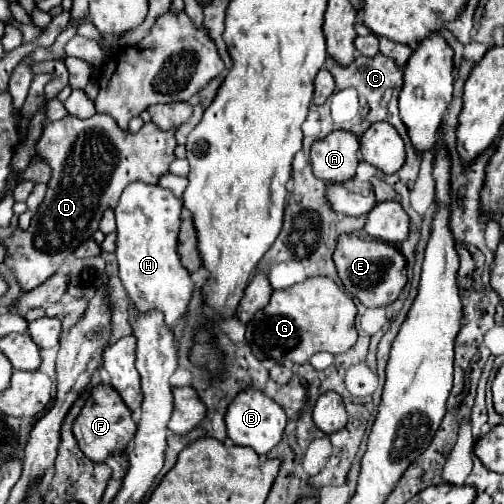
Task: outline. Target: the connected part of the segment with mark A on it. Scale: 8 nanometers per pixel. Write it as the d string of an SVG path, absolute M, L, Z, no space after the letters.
M335 130L311 146L313 174L323 182L347 182L355 176L359 138L345 130Z

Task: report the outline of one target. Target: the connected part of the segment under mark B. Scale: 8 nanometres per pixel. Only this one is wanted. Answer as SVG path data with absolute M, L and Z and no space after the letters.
M245 388L229 404L225 422L227 422L227 436L237 446L249 446L257 454L267 454L281 440L287 416L283 412L283 408L277 402L273 402L265 392L261 392L257 388Z

